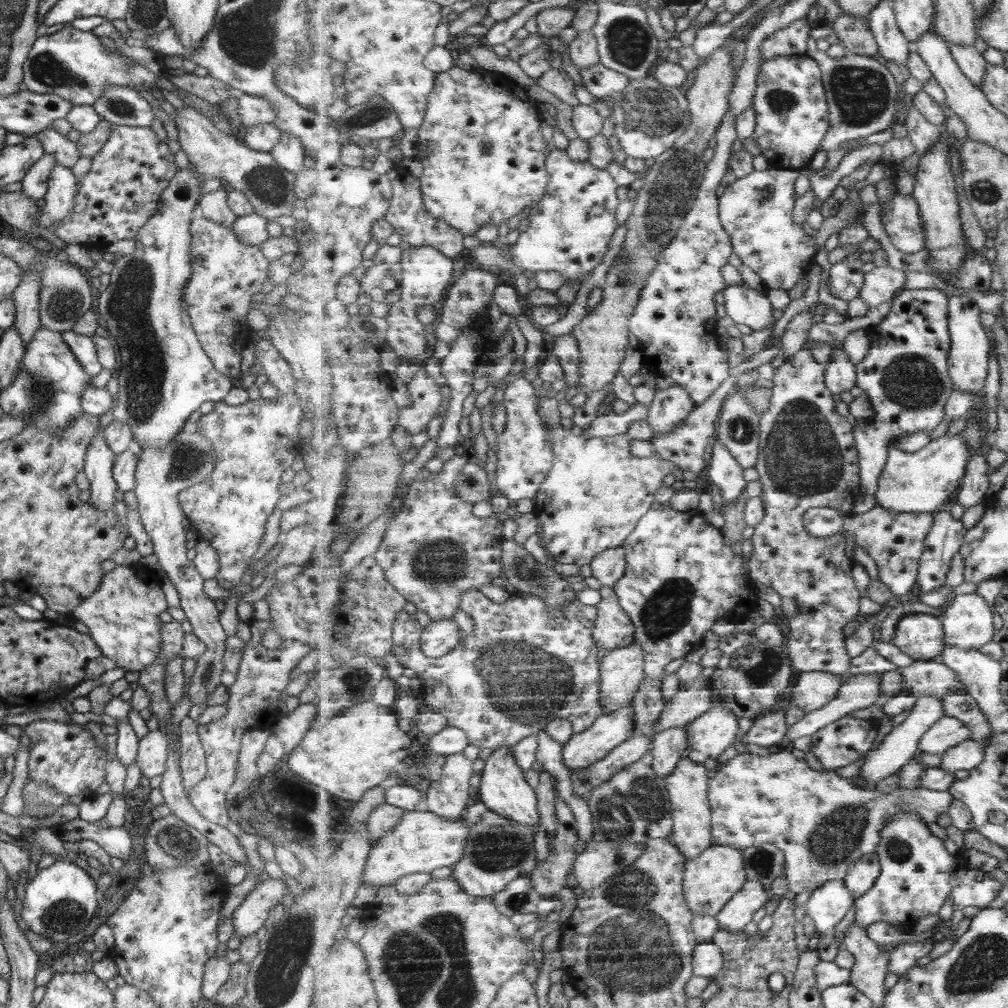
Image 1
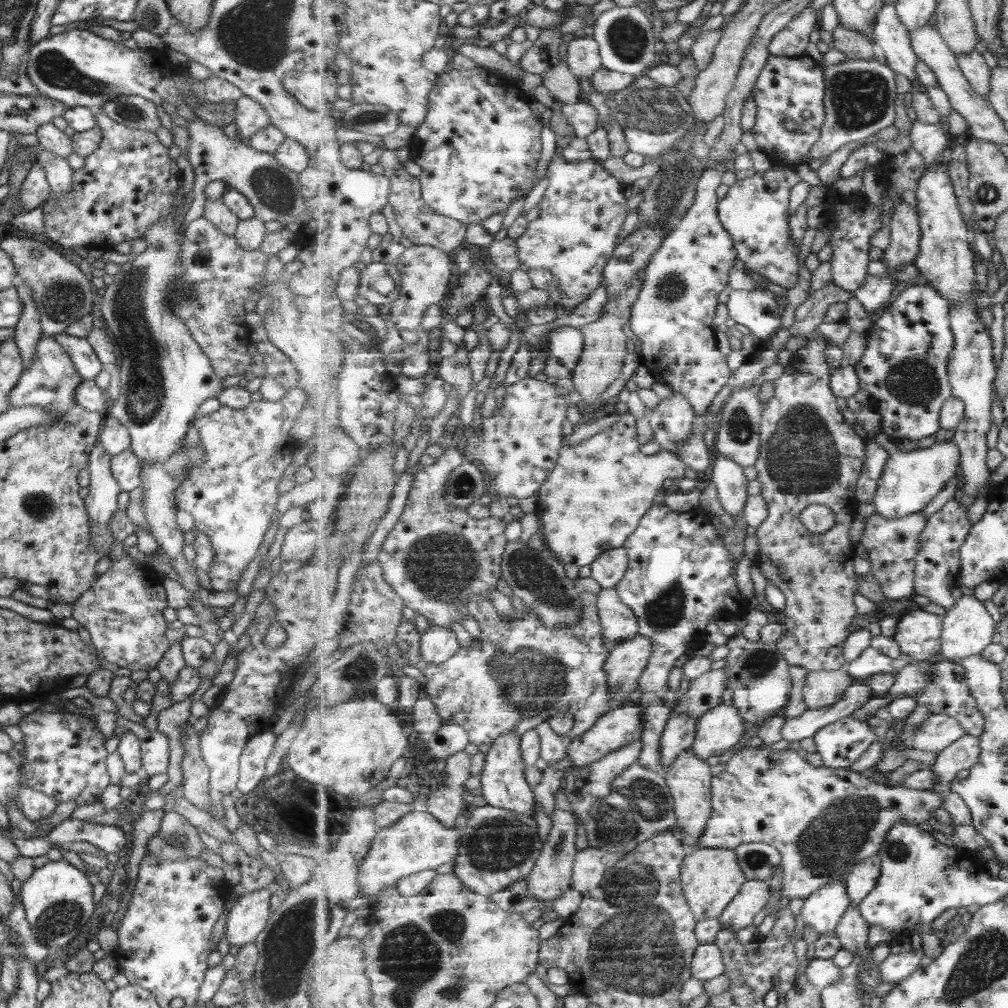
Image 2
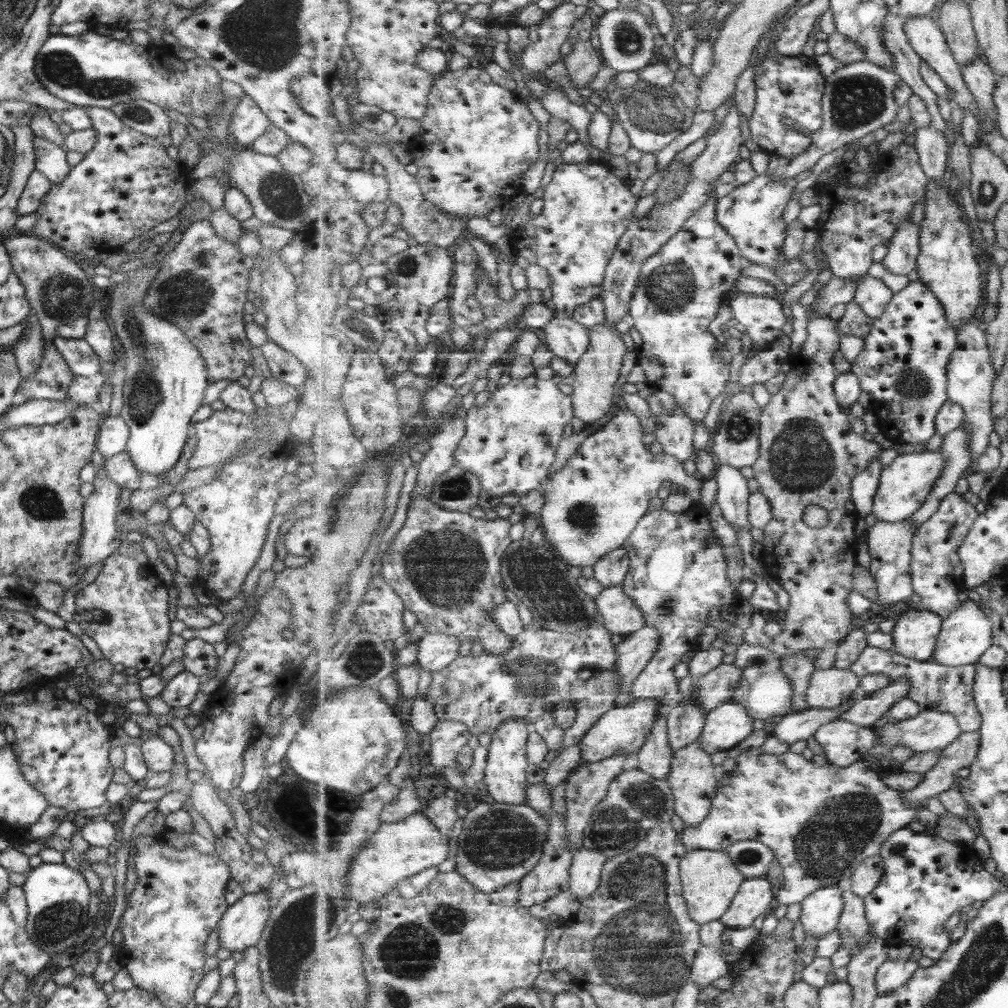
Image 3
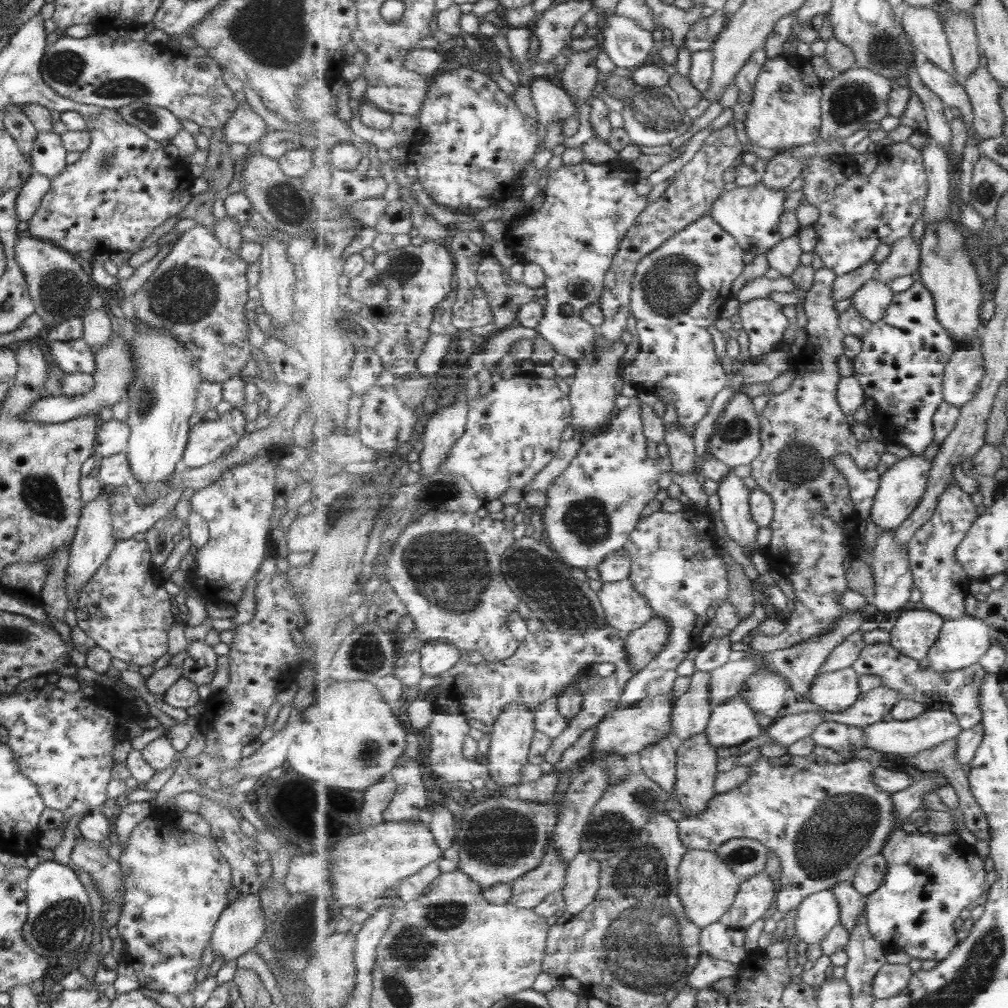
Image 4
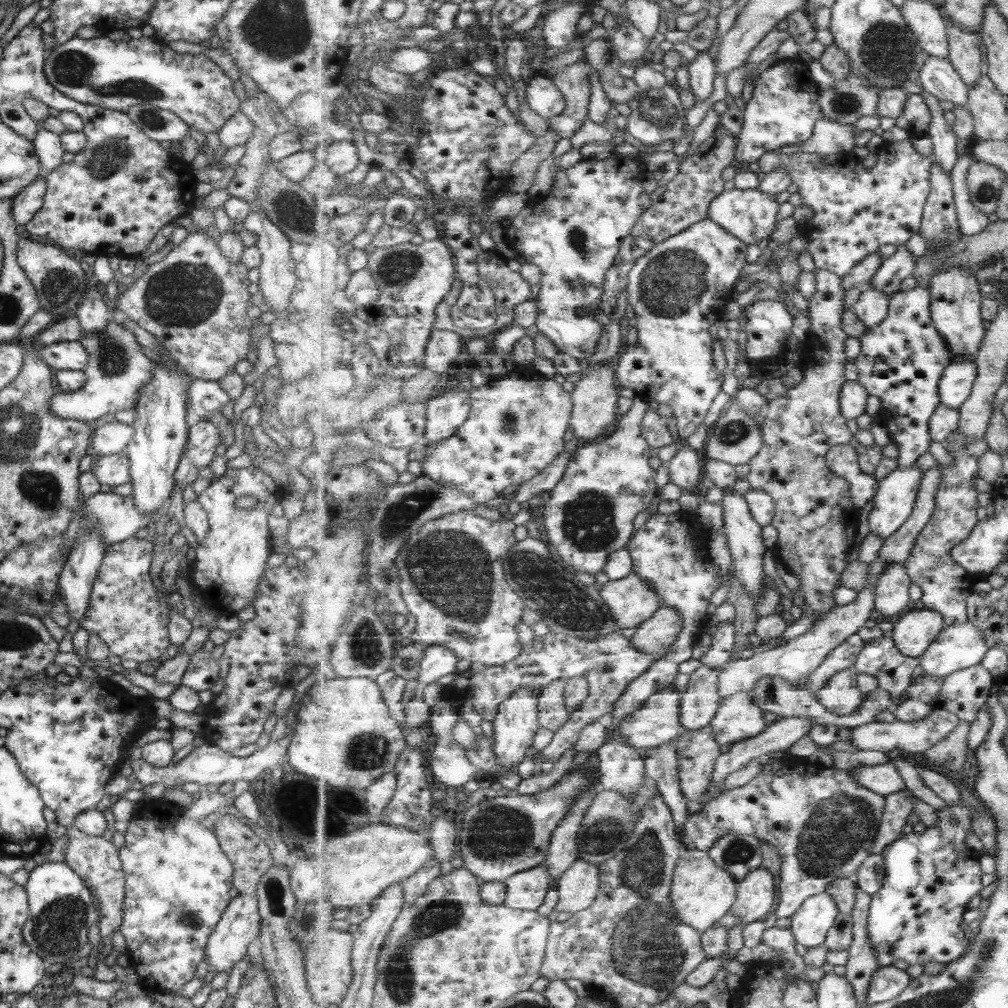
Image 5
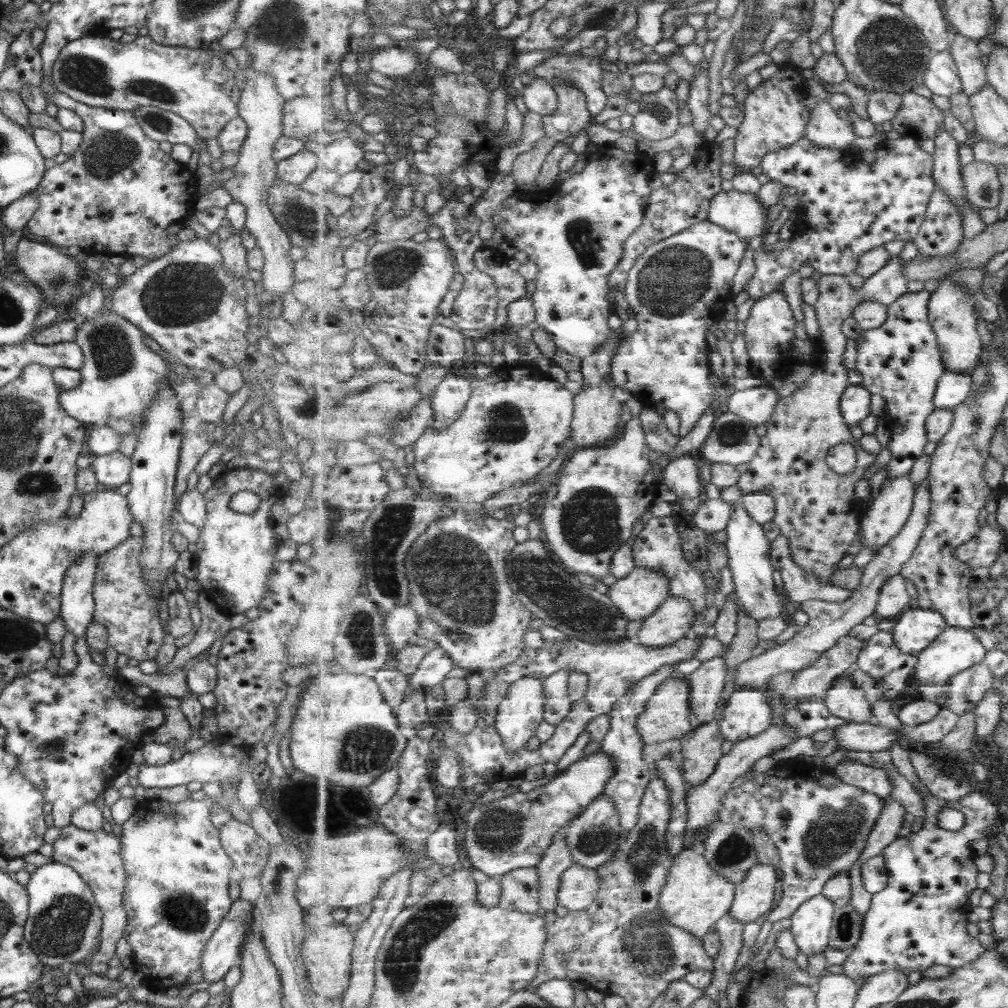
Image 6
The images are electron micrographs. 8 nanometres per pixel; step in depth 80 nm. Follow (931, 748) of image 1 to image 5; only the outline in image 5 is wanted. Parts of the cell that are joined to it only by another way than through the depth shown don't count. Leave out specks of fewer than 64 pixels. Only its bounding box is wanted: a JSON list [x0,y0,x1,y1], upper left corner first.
[849,708,960,757]

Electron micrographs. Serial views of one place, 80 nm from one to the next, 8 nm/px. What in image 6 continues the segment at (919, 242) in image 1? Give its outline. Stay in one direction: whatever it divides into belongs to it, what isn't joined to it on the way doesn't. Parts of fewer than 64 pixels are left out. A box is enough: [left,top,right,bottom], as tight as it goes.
[738,256,909,582]

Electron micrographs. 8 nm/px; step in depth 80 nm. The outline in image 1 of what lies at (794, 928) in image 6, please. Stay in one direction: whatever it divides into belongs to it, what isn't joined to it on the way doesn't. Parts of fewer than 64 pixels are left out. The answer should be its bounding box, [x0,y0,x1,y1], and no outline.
[805,880,853,936]

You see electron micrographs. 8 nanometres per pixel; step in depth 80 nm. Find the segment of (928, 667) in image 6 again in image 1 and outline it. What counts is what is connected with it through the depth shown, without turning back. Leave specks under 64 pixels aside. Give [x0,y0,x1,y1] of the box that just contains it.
[944,593,996,649]

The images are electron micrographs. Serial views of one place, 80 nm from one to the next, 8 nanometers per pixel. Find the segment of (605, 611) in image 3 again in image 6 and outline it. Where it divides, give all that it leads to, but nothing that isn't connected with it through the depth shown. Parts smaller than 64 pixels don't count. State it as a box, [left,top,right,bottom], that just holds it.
[606,566,670,620]

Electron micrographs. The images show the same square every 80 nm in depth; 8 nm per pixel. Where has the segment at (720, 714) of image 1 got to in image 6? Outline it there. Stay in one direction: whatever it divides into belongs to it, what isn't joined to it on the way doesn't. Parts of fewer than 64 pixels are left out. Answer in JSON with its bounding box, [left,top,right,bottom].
[718,689,773,743]

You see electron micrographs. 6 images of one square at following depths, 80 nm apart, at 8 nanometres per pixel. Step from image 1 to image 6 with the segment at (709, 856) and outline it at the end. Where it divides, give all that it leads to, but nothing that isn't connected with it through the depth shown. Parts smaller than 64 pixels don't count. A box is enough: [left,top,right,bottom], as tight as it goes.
[659,848,736,940]

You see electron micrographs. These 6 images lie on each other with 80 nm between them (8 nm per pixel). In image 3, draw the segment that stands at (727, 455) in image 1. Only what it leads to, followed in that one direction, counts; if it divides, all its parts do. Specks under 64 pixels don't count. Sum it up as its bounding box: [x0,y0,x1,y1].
[715,465,753,529]

